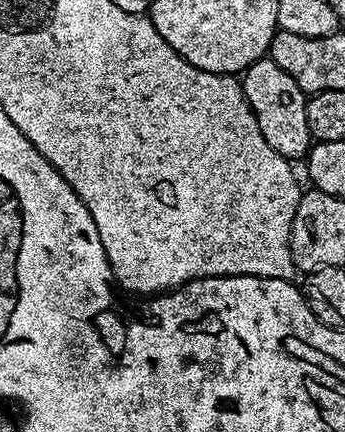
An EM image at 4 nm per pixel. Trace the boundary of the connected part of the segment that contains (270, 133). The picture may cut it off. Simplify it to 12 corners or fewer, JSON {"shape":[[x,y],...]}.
{"shape":[[253,62],[241,84],[269,147],[313,148],[309,97],[277,62]]}

